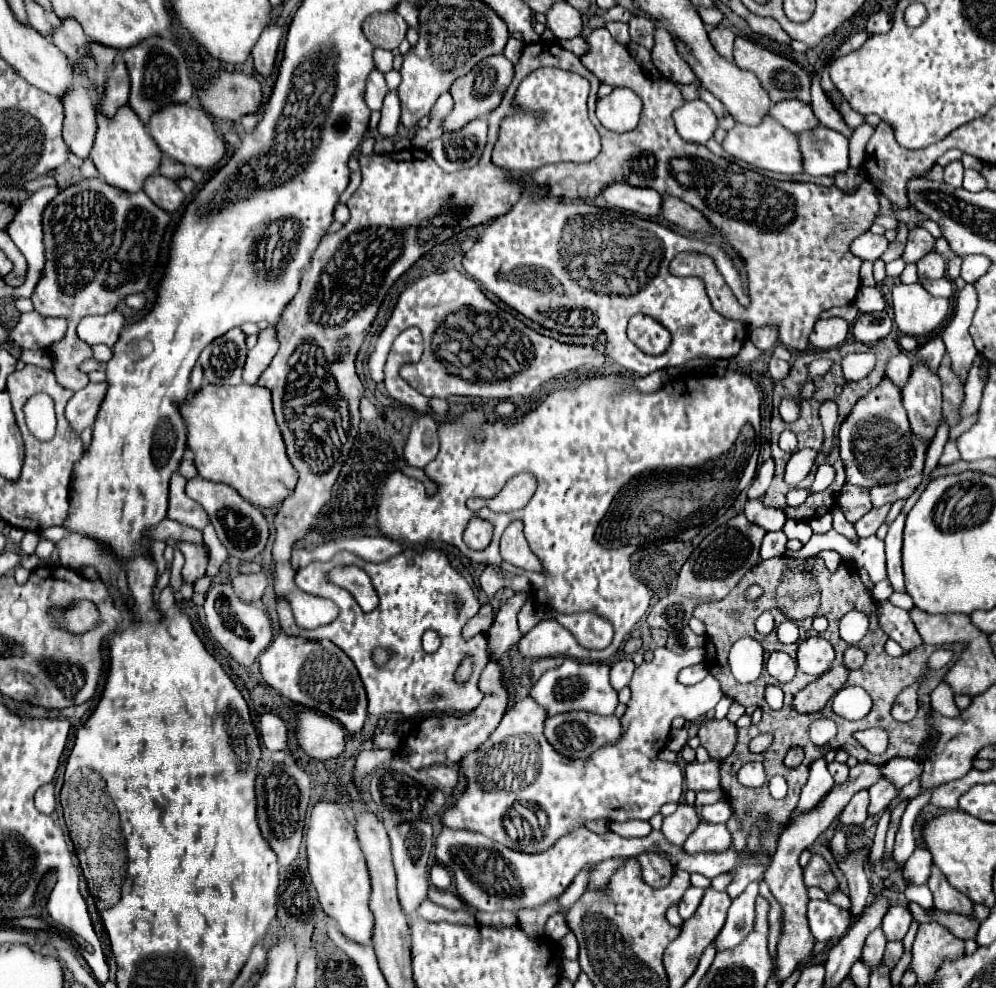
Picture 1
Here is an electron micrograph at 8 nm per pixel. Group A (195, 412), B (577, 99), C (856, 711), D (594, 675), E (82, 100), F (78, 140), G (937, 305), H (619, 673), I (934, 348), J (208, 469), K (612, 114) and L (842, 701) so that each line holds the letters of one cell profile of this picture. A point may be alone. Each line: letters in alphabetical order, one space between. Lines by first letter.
A J
B
C L
D
E F
G
H
I
K

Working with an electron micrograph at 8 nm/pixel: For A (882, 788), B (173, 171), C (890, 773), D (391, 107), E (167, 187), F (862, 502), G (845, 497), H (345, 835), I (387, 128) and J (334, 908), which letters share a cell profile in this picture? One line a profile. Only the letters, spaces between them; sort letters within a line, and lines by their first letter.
A
B
C
D I
E
F G
H J

